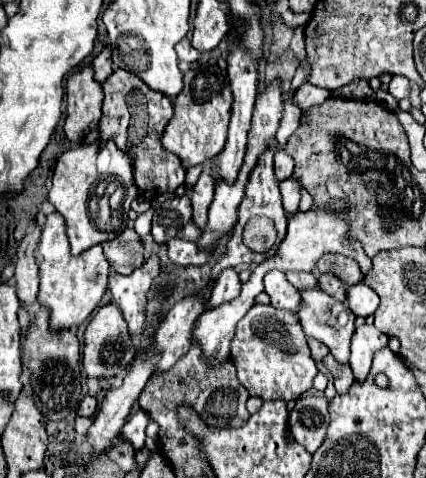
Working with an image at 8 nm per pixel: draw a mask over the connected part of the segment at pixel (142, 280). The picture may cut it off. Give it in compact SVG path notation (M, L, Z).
M152 255L142 267L138 267L138 271L130 275L120 273L110 275L108 291L128 323L130 337L142 335L146 327L148 291L158 275L160 275L160 259L156 255Z

